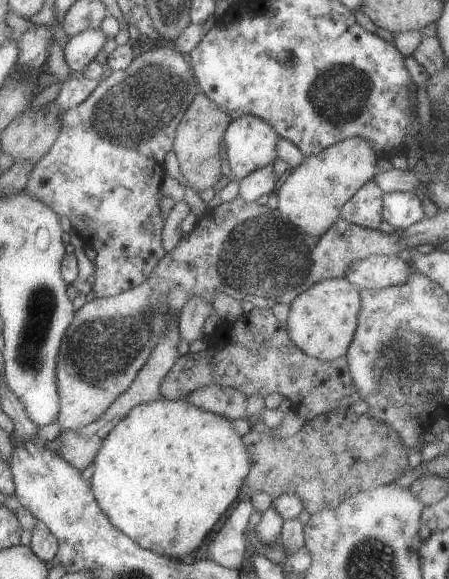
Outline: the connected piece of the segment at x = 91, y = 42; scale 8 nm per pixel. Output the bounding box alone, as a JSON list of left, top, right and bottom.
[65,29,110,73]

